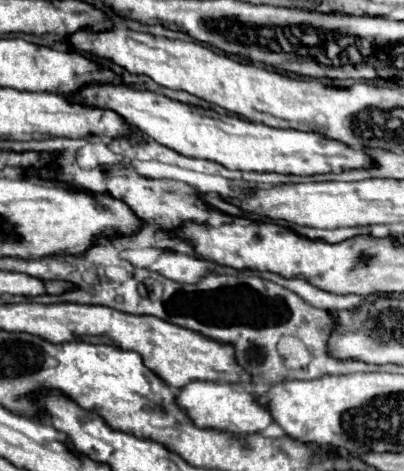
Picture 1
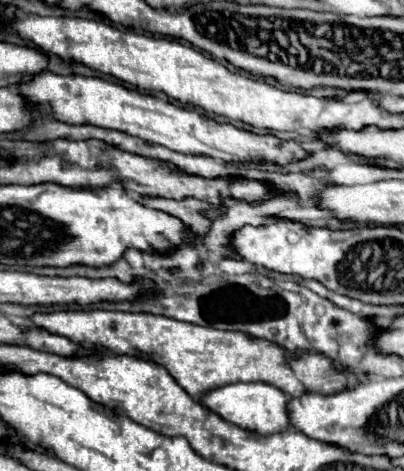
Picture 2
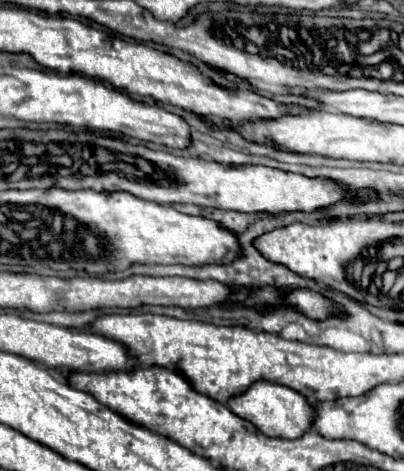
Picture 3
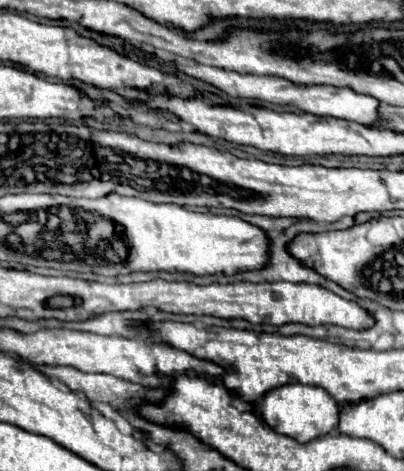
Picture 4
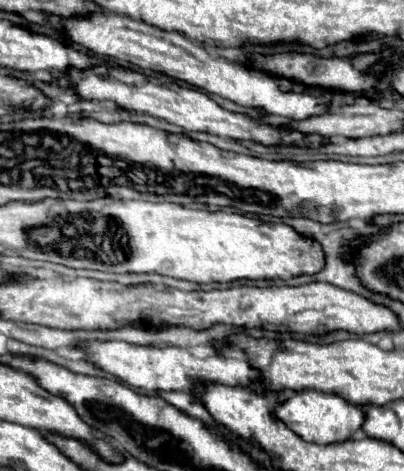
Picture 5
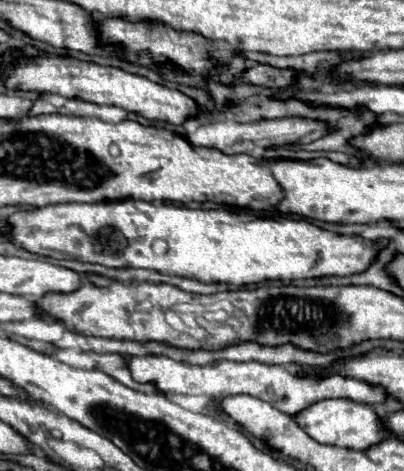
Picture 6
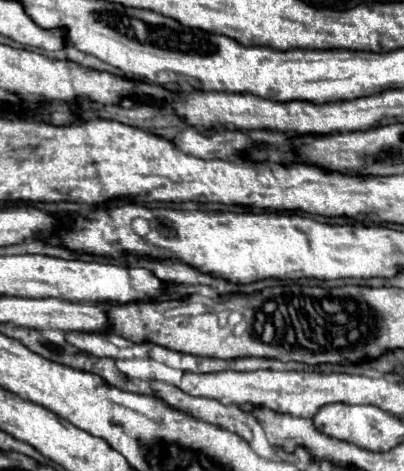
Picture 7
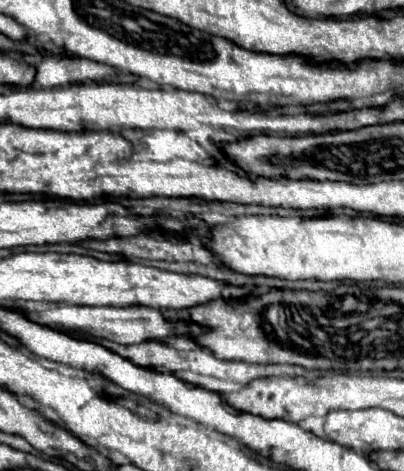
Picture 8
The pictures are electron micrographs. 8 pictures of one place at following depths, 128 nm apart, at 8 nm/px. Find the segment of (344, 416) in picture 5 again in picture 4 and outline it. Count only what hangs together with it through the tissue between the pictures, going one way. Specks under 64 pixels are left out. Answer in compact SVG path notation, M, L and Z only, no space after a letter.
M286 384L268 390L258 402L254 402L256 414L272 428L284 436L292 436L294 440L308 442L316 436L328 434L338 424L338 404L336 400L322 388L304 386L304 384Z

